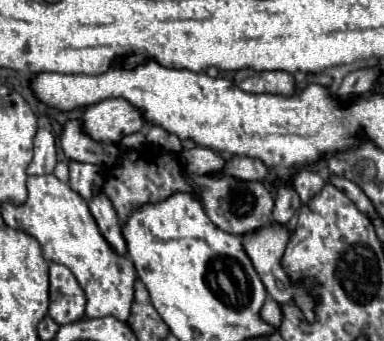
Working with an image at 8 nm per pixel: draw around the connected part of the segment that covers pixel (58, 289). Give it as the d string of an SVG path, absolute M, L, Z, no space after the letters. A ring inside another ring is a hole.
M49 263L49 317L59 323L75 323L85 317L85 293L75 275L59 263Z

